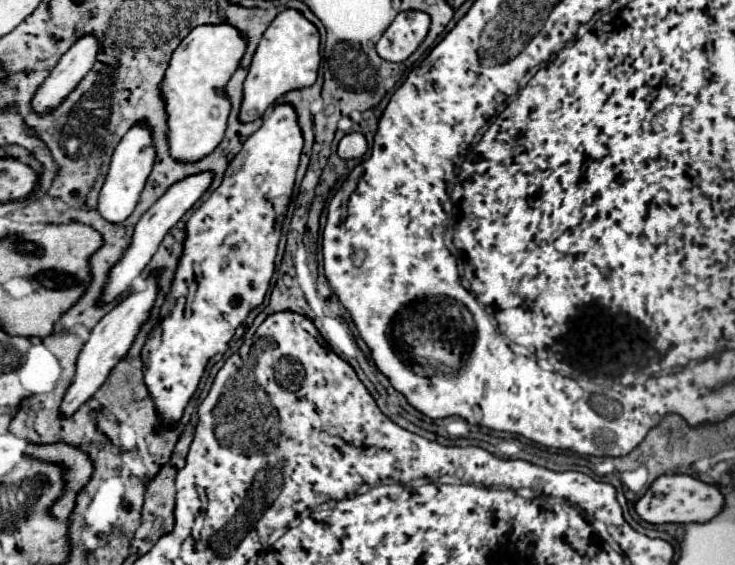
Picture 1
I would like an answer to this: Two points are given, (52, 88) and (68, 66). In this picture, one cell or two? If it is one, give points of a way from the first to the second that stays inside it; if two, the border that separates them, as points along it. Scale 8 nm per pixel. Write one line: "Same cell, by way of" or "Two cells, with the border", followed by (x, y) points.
Same cell, by way of (63, 77)

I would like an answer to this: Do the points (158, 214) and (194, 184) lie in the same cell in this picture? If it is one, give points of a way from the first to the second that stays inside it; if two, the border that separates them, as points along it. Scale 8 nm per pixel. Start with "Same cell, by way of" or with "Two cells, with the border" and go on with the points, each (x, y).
Same cell, by way of (175, 197)

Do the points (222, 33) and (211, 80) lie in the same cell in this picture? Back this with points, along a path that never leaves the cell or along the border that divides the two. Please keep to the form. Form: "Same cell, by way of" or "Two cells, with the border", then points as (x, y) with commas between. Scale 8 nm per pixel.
Same cell, by way of (216, 57)

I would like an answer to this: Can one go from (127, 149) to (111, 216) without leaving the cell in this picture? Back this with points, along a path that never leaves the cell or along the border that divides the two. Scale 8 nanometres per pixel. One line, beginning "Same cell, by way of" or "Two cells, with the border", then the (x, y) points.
Same cell, by way of (117, 183)

